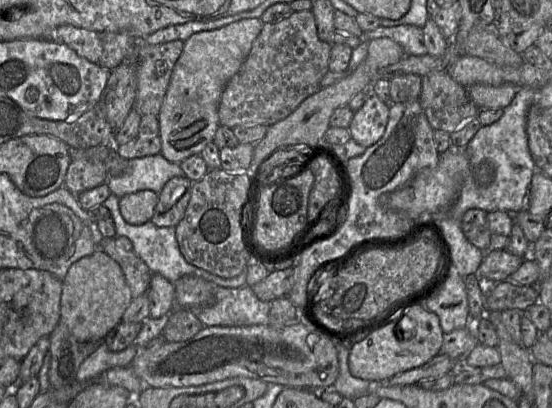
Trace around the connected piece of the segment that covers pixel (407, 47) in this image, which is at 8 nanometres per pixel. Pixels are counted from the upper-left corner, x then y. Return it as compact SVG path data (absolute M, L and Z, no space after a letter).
M379 26L375 30L363 33L363 39L368 41L383 37L397 42L403 48L405 55L422 56L428 54L424 45L423 29L418 26Z

